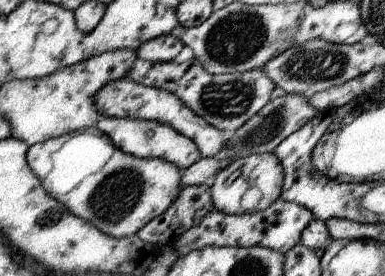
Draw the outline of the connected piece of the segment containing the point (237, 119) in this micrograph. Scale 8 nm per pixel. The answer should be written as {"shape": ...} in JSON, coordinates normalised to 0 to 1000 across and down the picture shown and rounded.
{"shape":[[[356,214],[345,250],[327,275],[335,290],[377,315],[439,330],[465,351],[488,395],[530,428],[564,471],[603,478],[626,464],[709,359],[714,301],[683,250],[600,268],[543,268],[512,214],[481,228],[395,228]]]}

